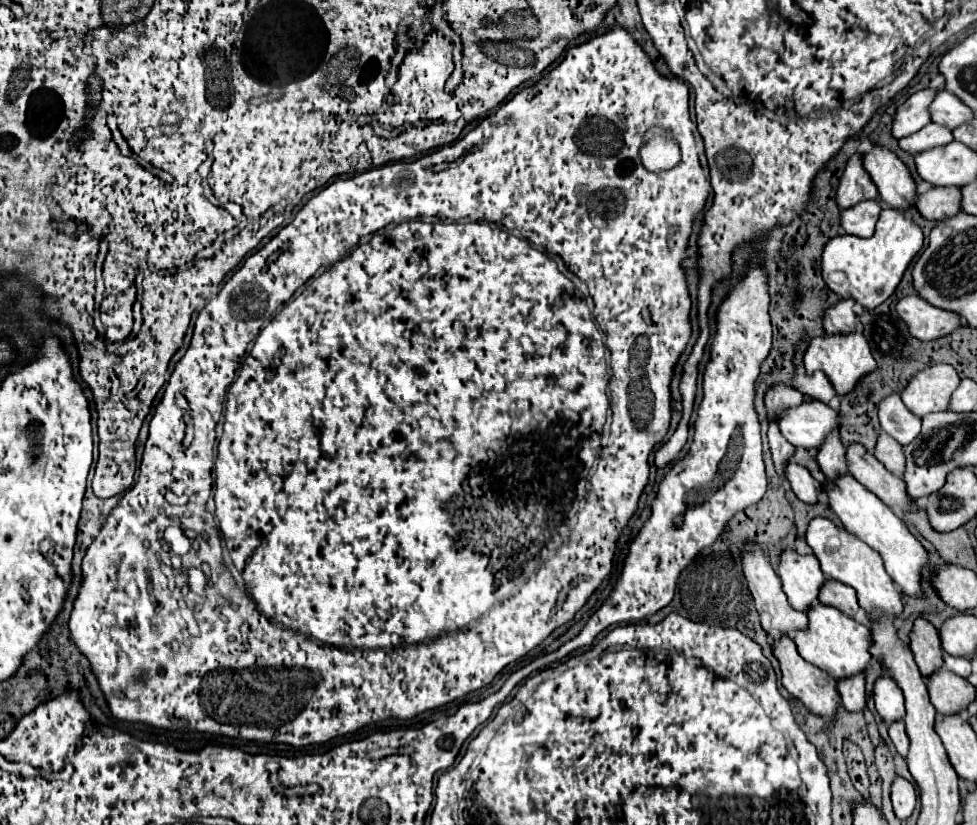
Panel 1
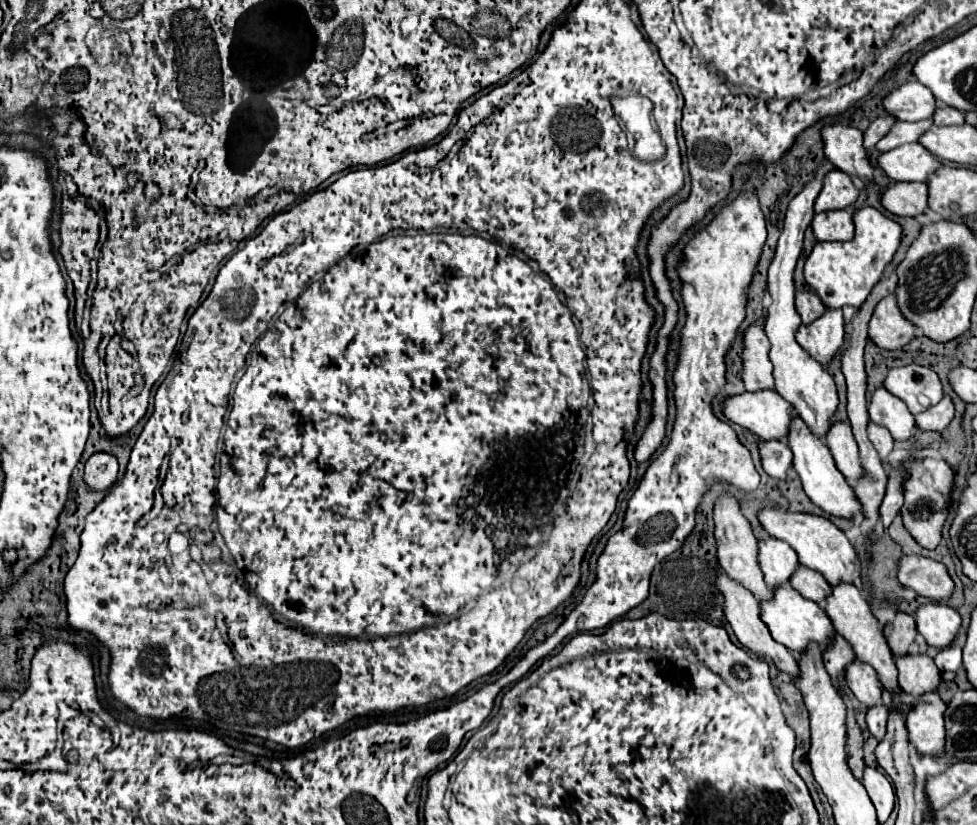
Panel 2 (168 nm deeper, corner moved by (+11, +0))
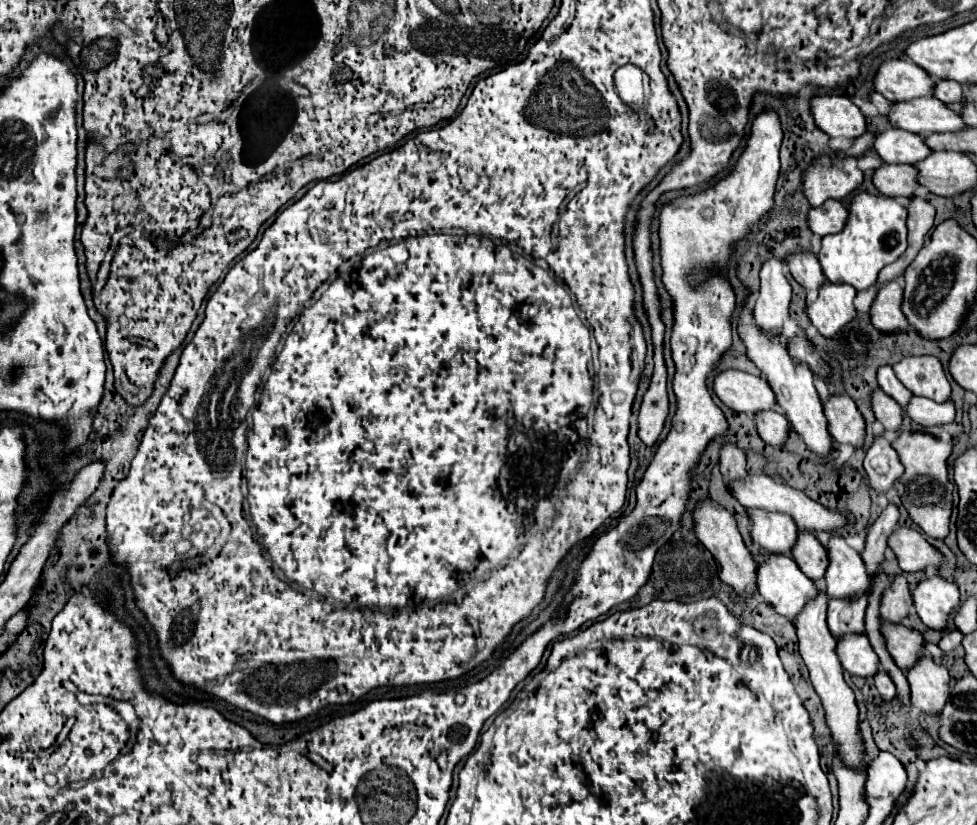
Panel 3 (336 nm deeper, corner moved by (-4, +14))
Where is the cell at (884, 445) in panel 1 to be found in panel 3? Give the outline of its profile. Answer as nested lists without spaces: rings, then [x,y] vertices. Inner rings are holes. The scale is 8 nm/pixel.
[[[874,390],[874,394],[872,394],[872,410],[874,410],[876,420],[880,420],[882,426],[888,432],[898,432],[900,430],[904,410],[900,408],[900,404],[896,404],[896,400],[892,400],[882,390]]]

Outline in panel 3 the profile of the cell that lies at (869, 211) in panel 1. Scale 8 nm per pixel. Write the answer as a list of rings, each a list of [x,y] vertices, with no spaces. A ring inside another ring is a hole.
[[[826,200],[822,206],[812,208],[808,214],[808,226],[814,234],[826,236],[836,234],[844,228],[850,212],[848,206],[840,200]]]

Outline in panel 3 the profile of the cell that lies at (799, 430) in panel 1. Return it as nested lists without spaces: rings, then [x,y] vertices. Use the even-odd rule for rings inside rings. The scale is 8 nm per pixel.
[[[738,370],[718,374],[714,380],[714,392],[728,408],[746,414],[758,414],[778,404],[776,394],[766,378]]]

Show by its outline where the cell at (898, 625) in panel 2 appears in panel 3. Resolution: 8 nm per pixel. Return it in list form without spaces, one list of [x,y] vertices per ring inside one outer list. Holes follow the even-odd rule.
[[[896,576],[888,592],[884,592],[884,604],[880,606],[880,614],[886,622],[902,624],[908,618],[908,610],[912,606],[912,596],[908,590],[908,582],[904,576]]]

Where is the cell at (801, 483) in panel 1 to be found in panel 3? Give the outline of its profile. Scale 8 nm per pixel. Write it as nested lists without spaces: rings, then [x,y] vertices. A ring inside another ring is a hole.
[[[758,412],[756,414],[756,426],[758,426],[758,434],[760,438],[774,446],[774,448],[784,448],[786,440],[790,436],[790,422],[784,414],[778,412]]]

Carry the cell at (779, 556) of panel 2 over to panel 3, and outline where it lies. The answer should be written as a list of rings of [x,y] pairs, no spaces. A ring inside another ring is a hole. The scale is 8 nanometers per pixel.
[[[748,510],[748,516],[752,518],[752,540],[770,554],[790,554],[796,538],[798,538],[798,526],[790,516],[784,516],[780,512],[760,512],[760,510]]]

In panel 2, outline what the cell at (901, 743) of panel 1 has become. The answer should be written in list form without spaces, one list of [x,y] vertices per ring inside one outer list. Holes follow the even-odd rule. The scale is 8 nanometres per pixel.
[[[881,702],[877,706],[869,706],[869,710],[867,710],[867,728],[877,740],[881,740],[885,736],[887,716],[889,716],[889,712]]]

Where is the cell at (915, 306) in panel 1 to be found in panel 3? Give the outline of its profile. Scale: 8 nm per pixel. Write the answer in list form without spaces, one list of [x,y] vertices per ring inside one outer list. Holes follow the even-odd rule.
[[[898,282],[884,284],[878,288],[878,296],[870,308],[870,318],[872,318],[872,324],[880,332],[894,332],[894,330],[910,328],[902,312],[902,300],[904,300],[904,290]]]

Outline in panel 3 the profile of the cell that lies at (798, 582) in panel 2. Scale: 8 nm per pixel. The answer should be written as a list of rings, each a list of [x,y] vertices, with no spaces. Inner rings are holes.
[[[800,534],[798,544],[792,550],[796,564],[808,574],[810,580],[820,582],[828,570],[828,552],[826,548],[810,534]]]

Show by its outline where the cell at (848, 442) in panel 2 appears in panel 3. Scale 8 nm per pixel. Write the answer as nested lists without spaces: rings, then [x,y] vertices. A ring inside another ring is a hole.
[[[846,394],[832,396],[824,404],[828,424],[832,428],[832,438],[840,444],[852,444],[856,450],[864,446],[866,422],[854,400]]]

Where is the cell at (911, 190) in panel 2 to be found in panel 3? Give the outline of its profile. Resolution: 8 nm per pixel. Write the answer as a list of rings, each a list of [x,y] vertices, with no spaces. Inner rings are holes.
[[[884,164],[874,172],[874,186],[884,194],[884,196],[914,196],[916,190],[920,188],[920,182],[916,180],[918,170],[916,166],[902,164]]]

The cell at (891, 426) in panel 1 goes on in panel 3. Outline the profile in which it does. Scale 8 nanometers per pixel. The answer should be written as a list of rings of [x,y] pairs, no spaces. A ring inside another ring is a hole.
[[[882,366],[882,368],[878,368],[878,384],[880,384],[880,388],[882,388],[888,396],[892,396],[902,408],[906,408],[908,402],[910,402],[910,398],[914,396],[914,394],[896,378],[896,374],[892,372],[892,366]]]

